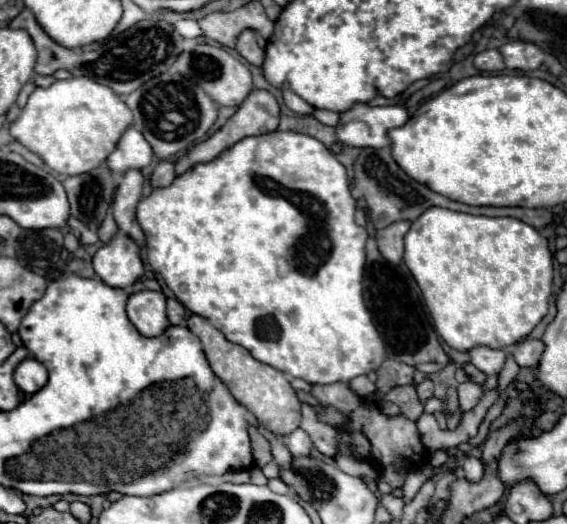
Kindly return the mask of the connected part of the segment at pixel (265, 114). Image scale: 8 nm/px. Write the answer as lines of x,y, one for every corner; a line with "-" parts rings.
253,90
249,94
249,98
245,98
245,102
239,106
239,110
225,122
225,126
221,130
217,130
211,138
207,138
205,142
197,144
195,148
191,148
185,156
181,156
175,162
175,176
181,176
183,172
187,172
189,168
193,168
195,164
201,162
211,162
215,160
221,152
229,150
231,146
235,146
239,140
247,138
247,136
257,136
257,134
267,134
267,132
275,132
279,124
279,104
275,100
273,94
269,94
267,90

